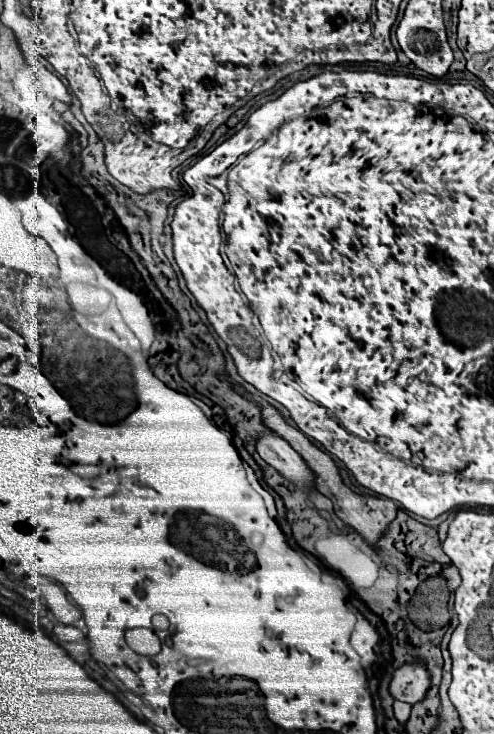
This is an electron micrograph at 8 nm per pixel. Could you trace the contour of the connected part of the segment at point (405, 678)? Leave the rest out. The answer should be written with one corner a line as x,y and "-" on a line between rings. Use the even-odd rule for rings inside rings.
417,659
411,665
395,669
389,681
389,693
393,695
393,699
405,701
409,705
421,703
429,687
431,687
431,675
423,659

